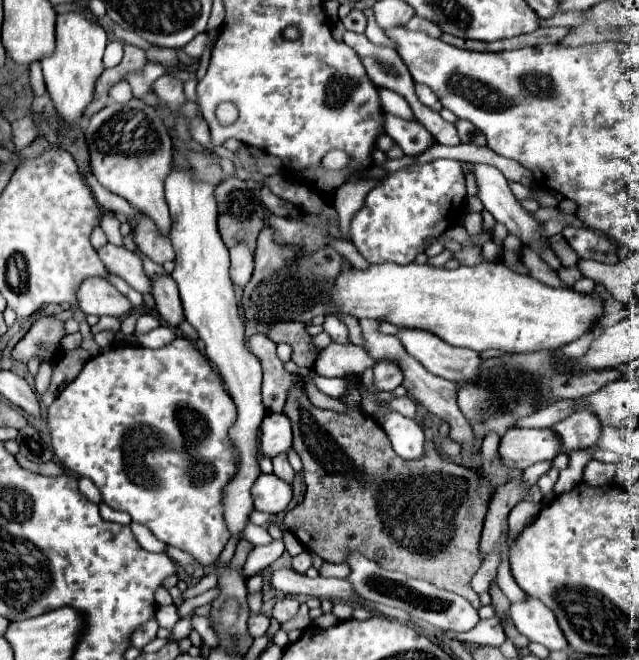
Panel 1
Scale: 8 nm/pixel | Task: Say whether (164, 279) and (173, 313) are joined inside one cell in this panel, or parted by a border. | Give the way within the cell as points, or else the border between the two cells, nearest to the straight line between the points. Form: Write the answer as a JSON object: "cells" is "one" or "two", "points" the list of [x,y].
{"cells":"one","points":[[175,310]]}

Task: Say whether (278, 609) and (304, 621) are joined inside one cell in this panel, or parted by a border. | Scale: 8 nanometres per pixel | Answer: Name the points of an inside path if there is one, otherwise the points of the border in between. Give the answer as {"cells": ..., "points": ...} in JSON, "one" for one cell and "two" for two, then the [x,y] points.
{"cells":"two","points":[[281,623],[286,623],[295,618],[295,616],[297,616],[297,613],[299,612],[300,604]]}

